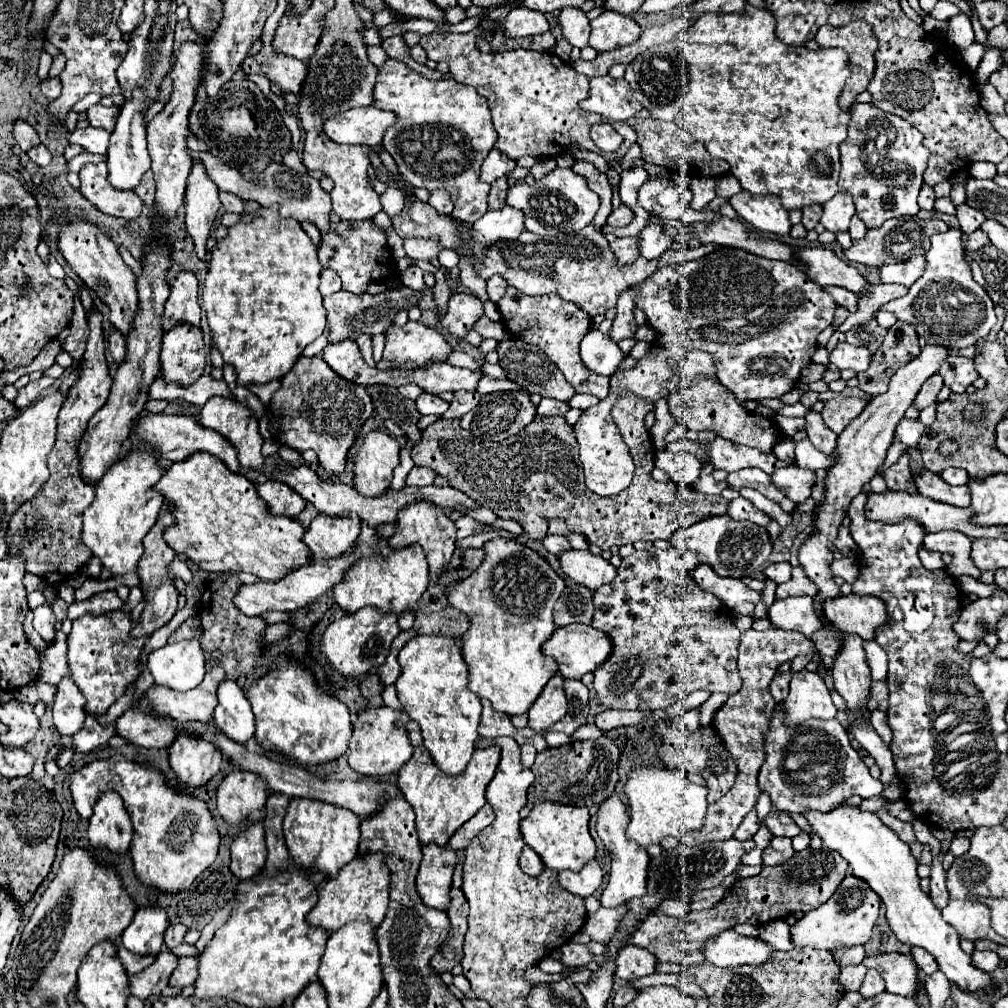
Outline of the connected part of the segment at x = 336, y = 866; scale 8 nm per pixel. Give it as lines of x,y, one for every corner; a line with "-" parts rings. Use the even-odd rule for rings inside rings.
296,797
290,801
284,817
286,847
296,865
300,865
302,869
320,871
326,879
334,879
338,877
340,869
346,863
350,863
358,853
358,841
360,841
358,825
360,817
342,807

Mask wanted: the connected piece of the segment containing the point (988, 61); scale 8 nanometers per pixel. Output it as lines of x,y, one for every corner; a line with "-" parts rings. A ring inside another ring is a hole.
988,47
984,59
980,61
980,65
978,65
978,69
976,69
976,75
978,75
978,79
980,79
982,83
986,83
988,77
990,77
990,73
994,73
996,69
1000,69
1002,65
1004,65
1004,63
1002,63
1002,59
1000,59
1000,51
994,49
994,47

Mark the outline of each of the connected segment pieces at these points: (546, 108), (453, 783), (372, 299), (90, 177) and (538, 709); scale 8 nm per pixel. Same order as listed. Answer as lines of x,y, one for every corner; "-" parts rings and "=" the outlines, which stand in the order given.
476,27
470,33
430,33
420,39
422,49
428,59
440,63
448,63
448,73
452,79
464,85
472,85
490,105
492,123
498,133
494,149
518,161
524,155
532,155
536,159
550,159
566,153
570,145
584,147
602,155
608,163
622,161
626,151
636,143
634,129
624,123
612,123
612,127
624,137
624,149
616,153
600,151
590,139
590,127
600,121
598,115
580,109
578,101
586,97
588,79
576,73
566,61
562,61
556,53
546,51
530,51
516,49
506,53
482,53
476,41
482,37
482,29
=
408,721
406,729
410,735
412,747
414,747
414,755
398,771
398,787
416,811
416,829
418,829
420,843
422,845
436,843
438,847
446,847
450,837
456,833
456,829
460,825
464,825
470,817
476,815
476,811
480,811
486,805
484,795
486,795
488,783
492,781
492,777
496,773
496,767
500,761
500,749
496,749
496,747
476,749
466,771
462,775
448,777
434,765
430,753
422,745
420,727
414,721
=
406,285
388,289
378,295
370,295
370,293
356,295
350,291
336,291
328,297
324,297
324,307
328,311
328,325
330,325
330,341
340,341
340,337
358,339
362,333
380,335
382,331
388,329
388,325
394,323
400,309
410,309
412,305
420,303
420,299
422,299
422,293
414,291
=
105,162
88,163
80,169
80,193
102,213
136,219
142,213
142,199
134,191
116,191
107,180
=
554,675
546,687
542,689
542,693
538,695
538,699
532,703
532,707
528,709
528,727
540,735
546,735
548,729
564,717
566,709
568,709
568,701
566,695
562,691
562,675

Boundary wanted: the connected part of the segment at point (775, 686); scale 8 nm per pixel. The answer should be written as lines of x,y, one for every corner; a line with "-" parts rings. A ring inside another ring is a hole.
780,673
780,675
776,675
776,677
772,679
772,683
770,683
770,693
772,693
772,697
774,697
778,703
788,697
790,677
792,677
790,673

